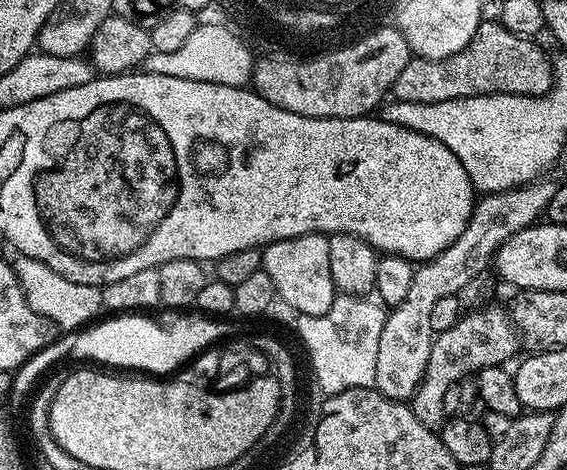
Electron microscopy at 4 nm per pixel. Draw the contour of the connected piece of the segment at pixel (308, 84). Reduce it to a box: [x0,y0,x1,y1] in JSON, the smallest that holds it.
[250,30,413,118]

